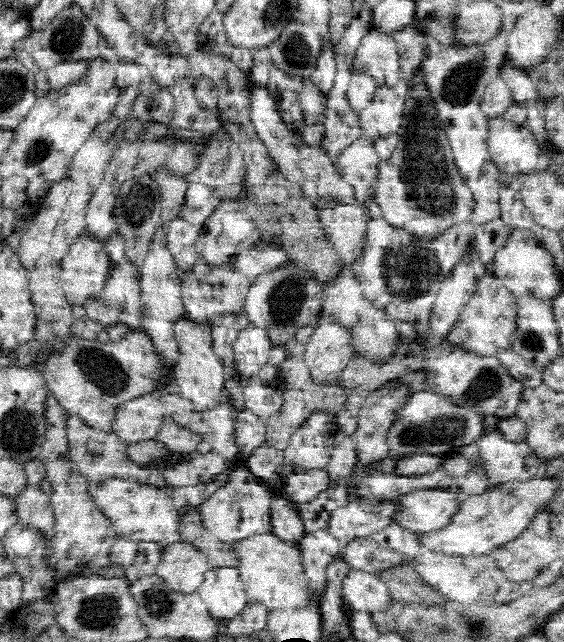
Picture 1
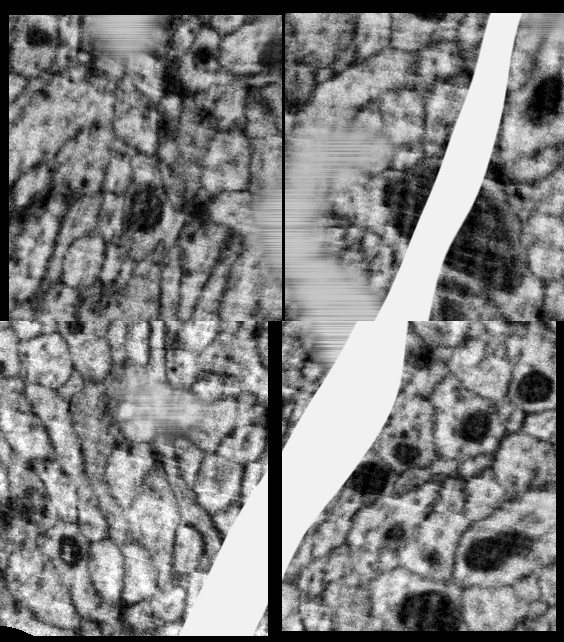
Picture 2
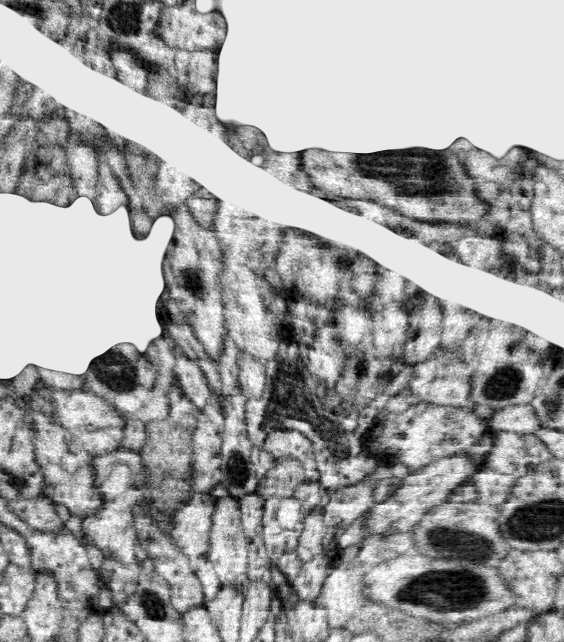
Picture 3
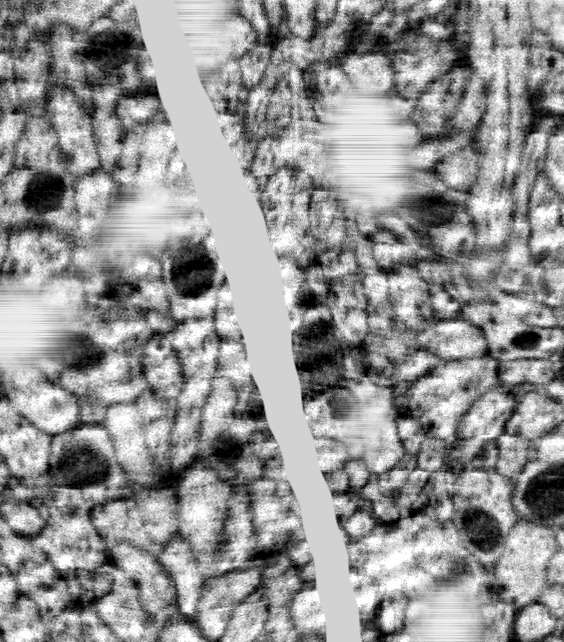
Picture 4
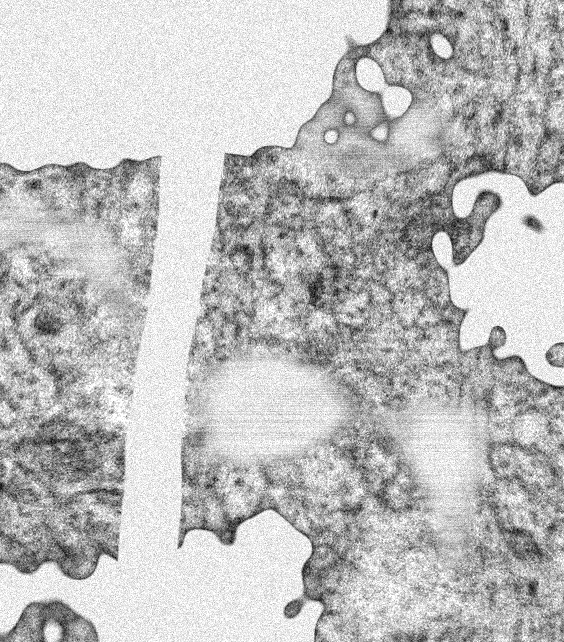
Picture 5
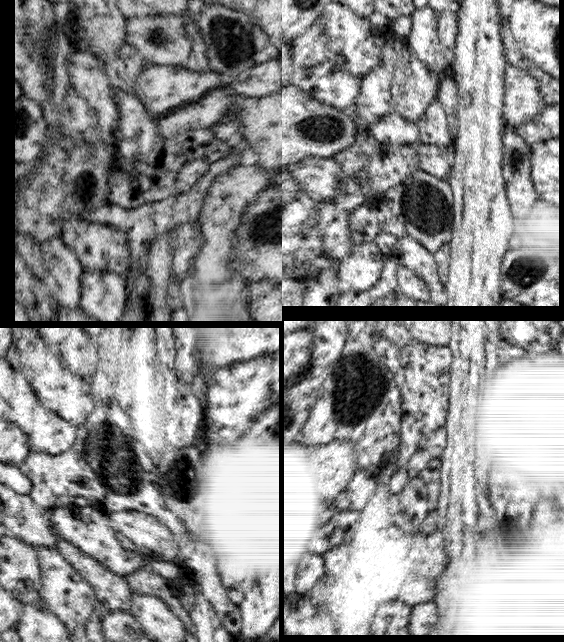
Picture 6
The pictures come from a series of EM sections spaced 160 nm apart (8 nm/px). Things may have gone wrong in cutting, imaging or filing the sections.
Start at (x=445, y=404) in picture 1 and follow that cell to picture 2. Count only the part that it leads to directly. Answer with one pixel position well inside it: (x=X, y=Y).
(x=403, y=435)

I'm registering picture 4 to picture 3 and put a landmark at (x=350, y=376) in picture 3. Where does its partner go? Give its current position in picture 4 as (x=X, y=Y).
(x=378, y=331)

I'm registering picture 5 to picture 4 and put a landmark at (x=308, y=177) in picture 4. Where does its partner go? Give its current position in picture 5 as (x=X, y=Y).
(x=316, y=194)

